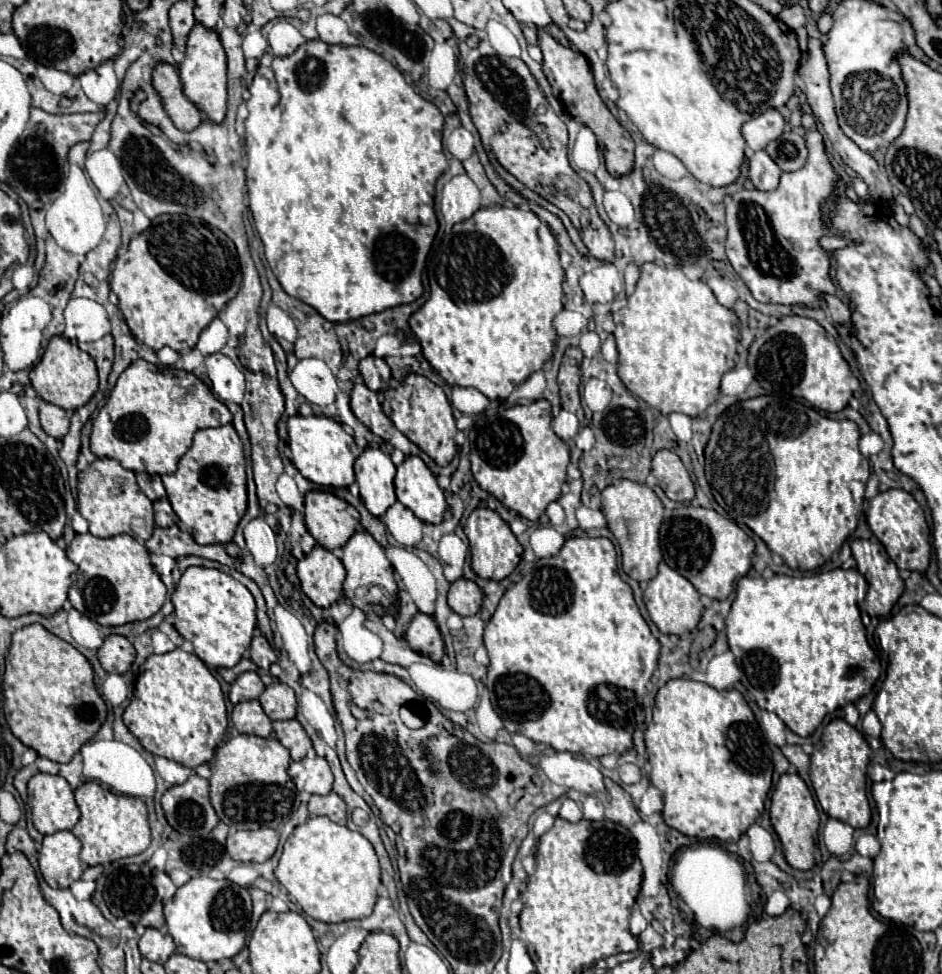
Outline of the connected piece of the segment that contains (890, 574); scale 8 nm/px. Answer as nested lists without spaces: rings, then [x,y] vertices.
[[[855,539],[851,551],[857,561],[857,571],[869,585],[865,611],[871,617],[887,617],[905,587],[897,565],[889,559],[885,547],[873,539]]]

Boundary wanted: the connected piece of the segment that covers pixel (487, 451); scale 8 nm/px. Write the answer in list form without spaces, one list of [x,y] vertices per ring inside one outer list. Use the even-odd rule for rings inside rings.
[[[545,399],[515,405],[501,413],[483,413],[475,417],[475,425],[469,431],[471,443],[471,473],[479,487],[491,495],[495,495],[507,509],[523,515],[529,521],[537,521],[549,503],[561,497],[561,487],[567,477],[569,465],[569,445],[561,441],[551,429],[551,405]]]

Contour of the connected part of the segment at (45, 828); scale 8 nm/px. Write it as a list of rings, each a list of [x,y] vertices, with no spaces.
[[[37,773],[29,781],[29,801],[33,825],[41,835],[71,829],[81,817],[73,789],[59,775]]]

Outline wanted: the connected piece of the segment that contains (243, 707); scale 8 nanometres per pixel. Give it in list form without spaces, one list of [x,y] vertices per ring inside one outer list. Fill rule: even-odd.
[[[241,701],[233,707],[231,719],[239,733],[269,737],[271,735],[271,719],[261,709],[259,701]]]

